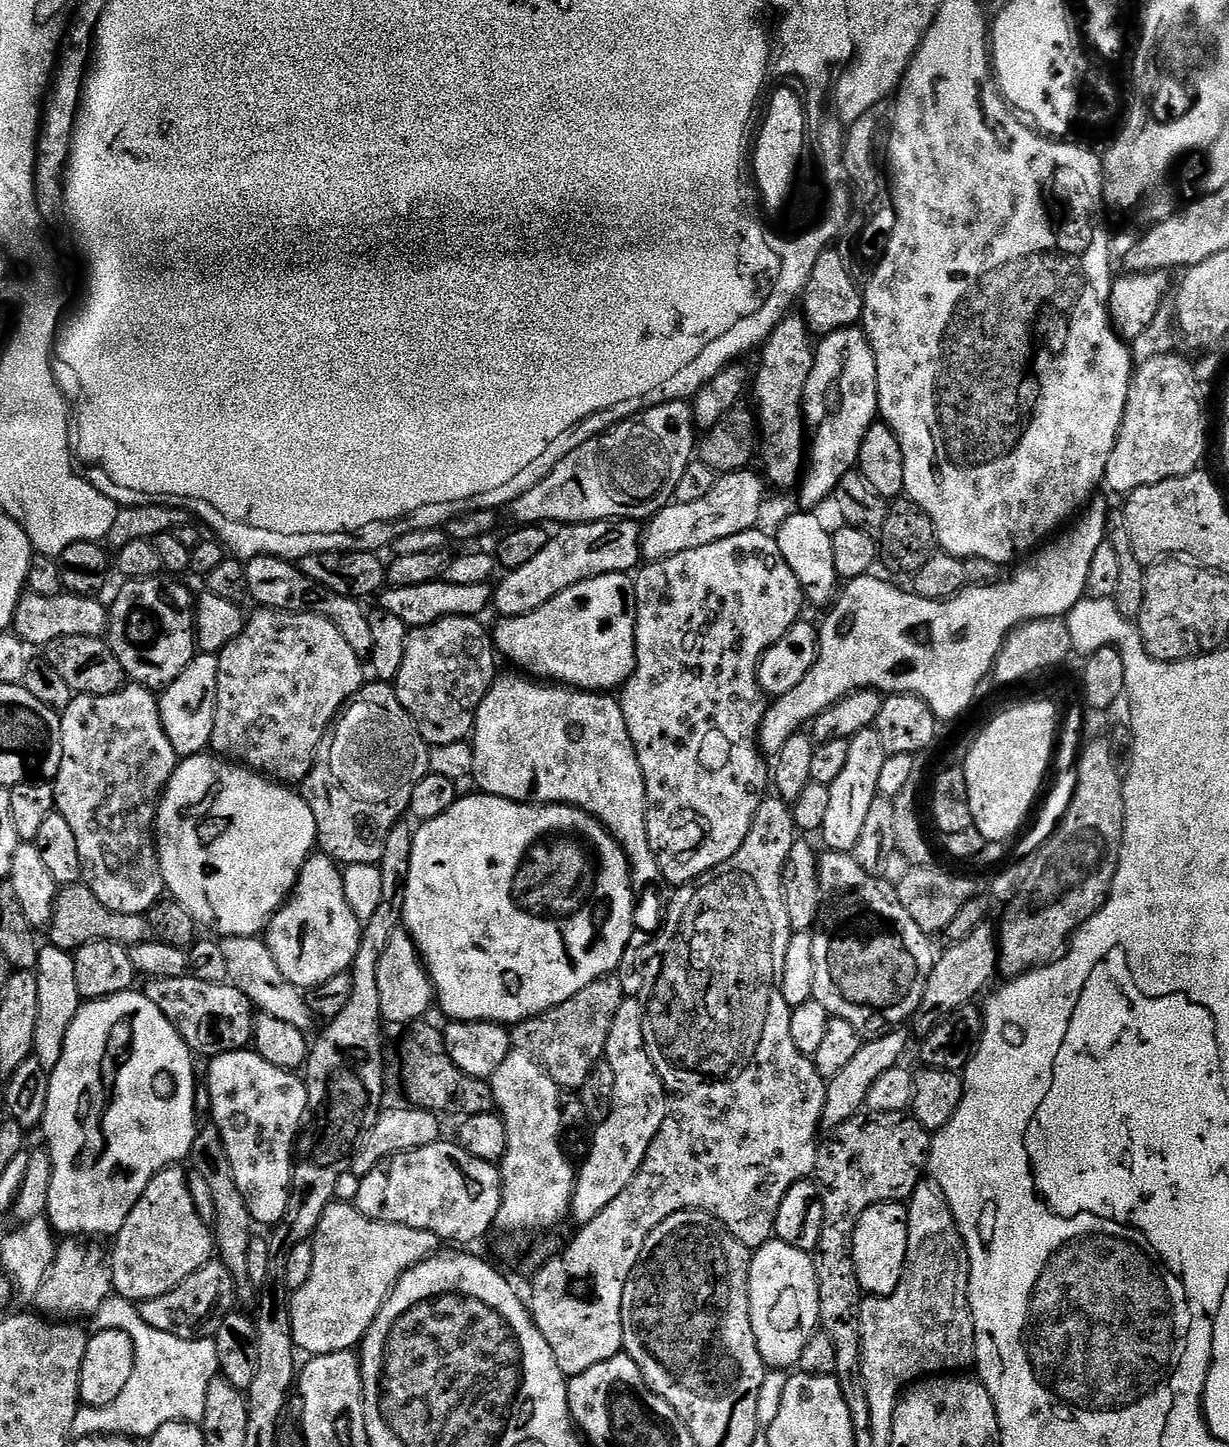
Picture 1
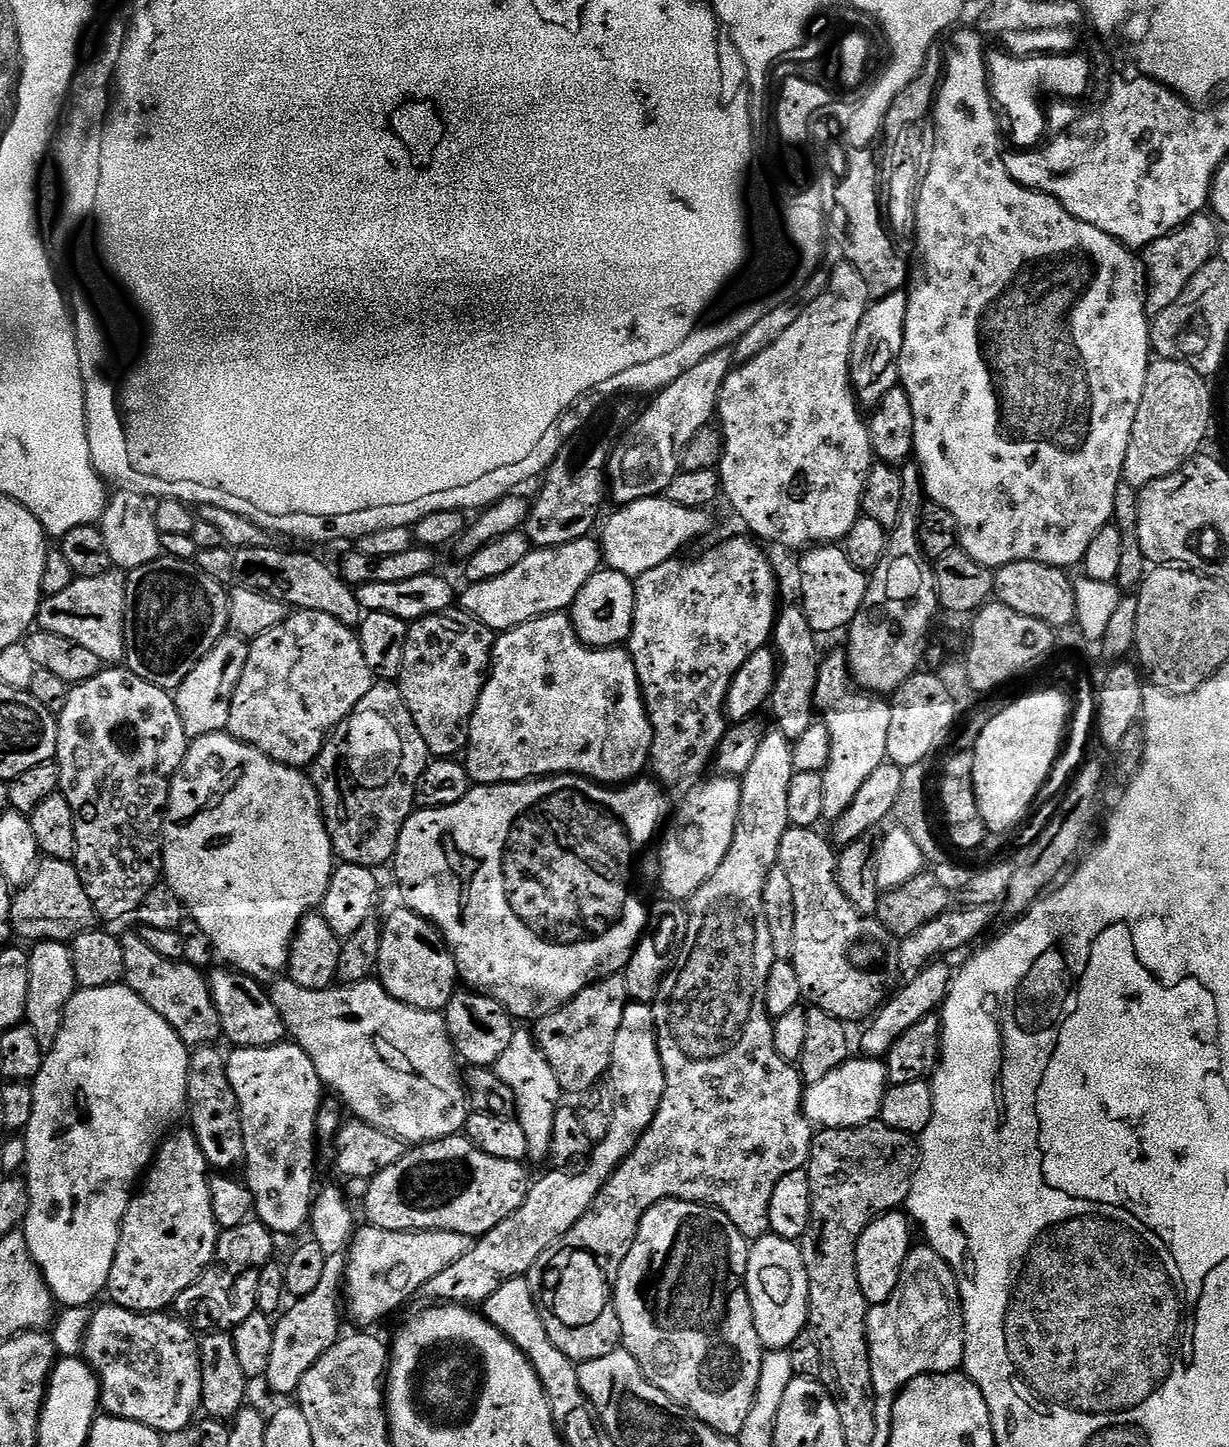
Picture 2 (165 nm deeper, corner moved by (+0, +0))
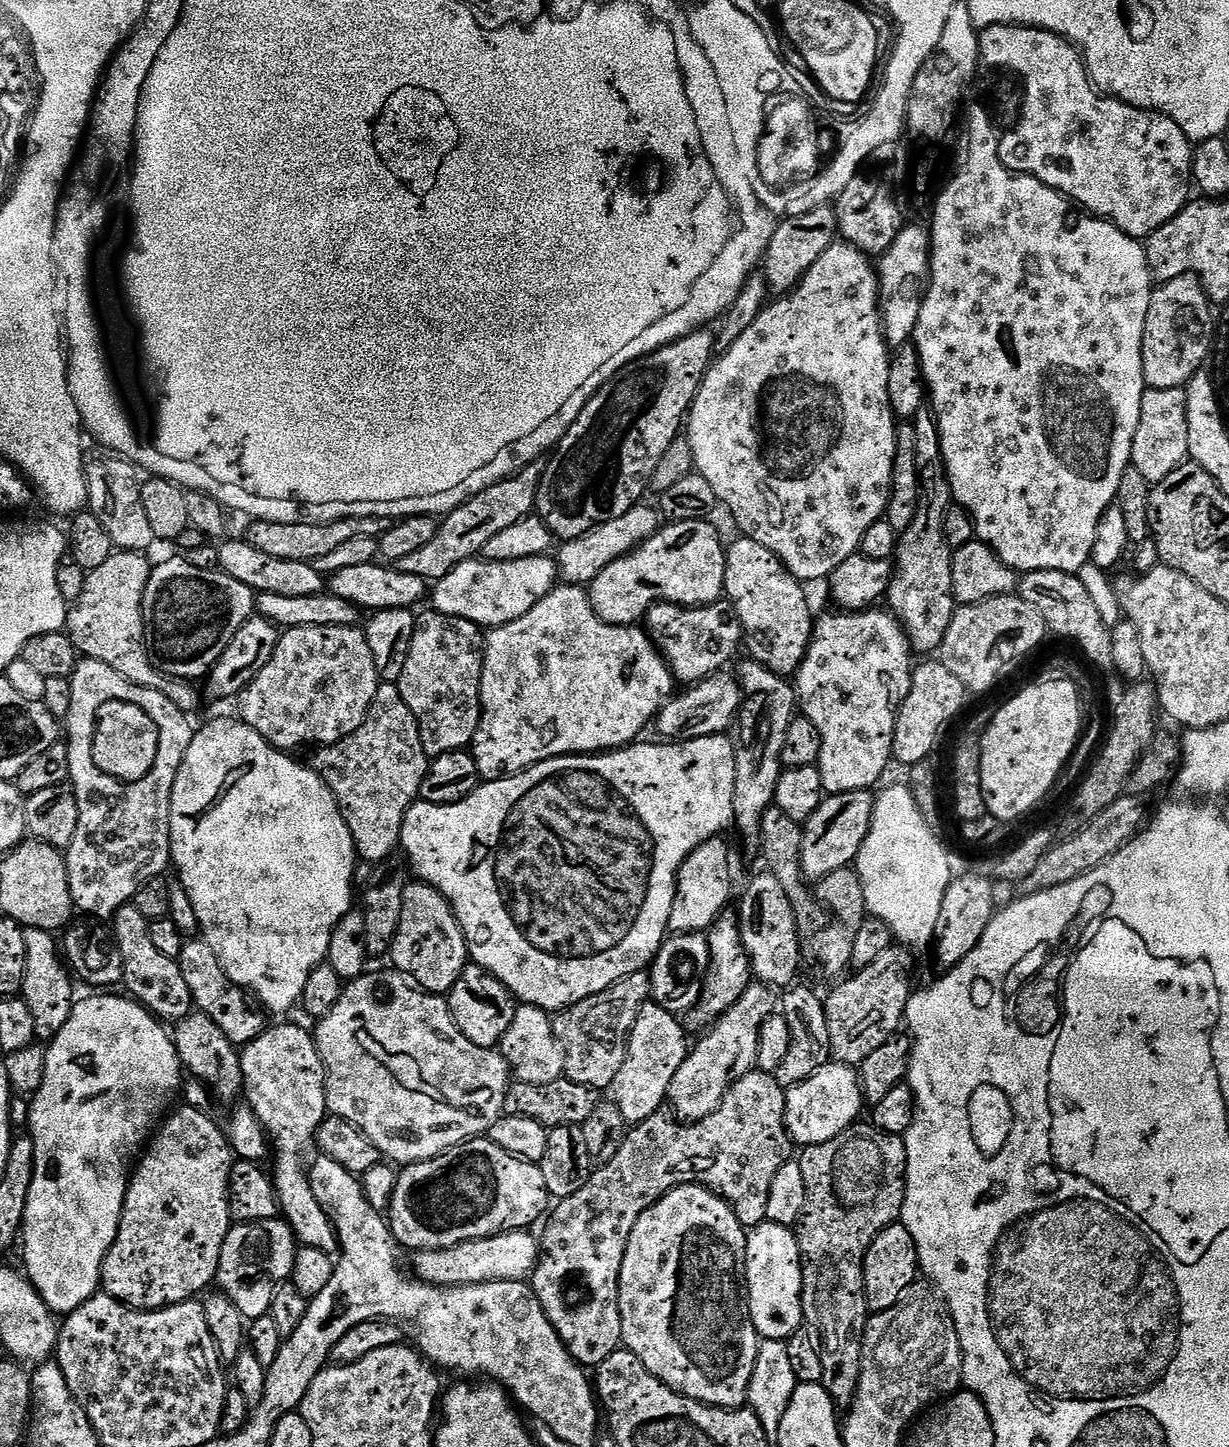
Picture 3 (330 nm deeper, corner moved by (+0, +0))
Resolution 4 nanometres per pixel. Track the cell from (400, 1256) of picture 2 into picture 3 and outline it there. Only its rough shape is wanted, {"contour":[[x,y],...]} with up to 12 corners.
{"contour":[[528,1230],[413,1251],[415,1279],[442,1288],[527,1281]]}

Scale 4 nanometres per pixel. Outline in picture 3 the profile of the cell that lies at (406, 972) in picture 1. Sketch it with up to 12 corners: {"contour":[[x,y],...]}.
{"contour":[[406,886],[395,971],[446,994],[470,960],[437,888]]}

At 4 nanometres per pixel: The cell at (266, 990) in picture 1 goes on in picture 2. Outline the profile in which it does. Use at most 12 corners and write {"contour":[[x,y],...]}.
{"contour":[[376,978],[271,985],[355,1119],[412,1146],[465,1131],[441,1013]]}

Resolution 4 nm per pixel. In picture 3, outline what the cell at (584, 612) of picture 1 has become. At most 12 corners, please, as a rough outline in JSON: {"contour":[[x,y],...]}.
{"contour":[[676,518],[590,585],[608,624],[724,596],[725,541]]}

